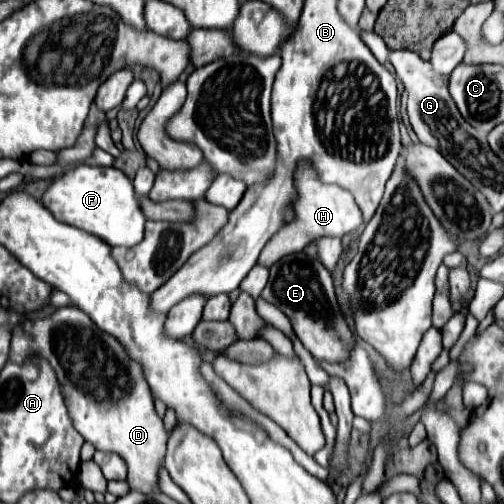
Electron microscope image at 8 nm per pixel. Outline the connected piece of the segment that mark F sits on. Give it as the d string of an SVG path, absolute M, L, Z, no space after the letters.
M80 165L56 177L42 195L42 205L66 225L96 235L110 247L134 247L144 237L144 215L134 195L132 181L114 167Z

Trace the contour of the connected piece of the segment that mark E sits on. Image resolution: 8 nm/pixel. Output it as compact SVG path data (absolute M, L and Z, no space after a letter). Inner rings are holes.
M304 253L282 257L270 267L270 281L260 297L276 305L290 319L296 337L316 361L344 363L350 357L352 347L356 345L356 335L346 323L344 313L338 305L332 275L320 261L306 259Z

